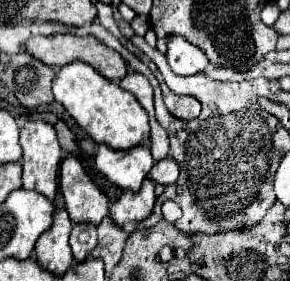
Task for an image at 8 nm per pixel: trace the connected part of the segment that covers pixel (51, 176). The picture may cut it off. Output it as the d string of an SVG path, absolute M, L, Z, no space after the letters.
M27 121L21 127L23 147L23 189L37 191L53 201L57 193L57 171L63 159L53 125Z

